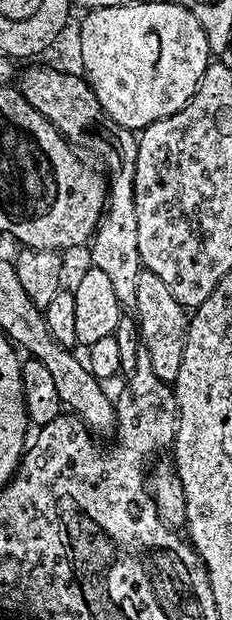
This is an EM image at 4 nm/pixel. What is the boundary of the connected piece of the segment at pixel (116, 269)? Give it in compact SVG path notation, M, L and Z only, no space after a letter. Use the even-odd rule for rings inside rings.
M38 63L27 64L30 66L23 73L21 70L17 74L18 92L24 95L24 99L28 99L28 103L32 103L32 107L36 107L36 111L40 111L40 115L47 117L71 145L81 147L83 150L85 150L84 148L103 149L106 152L106 169L104 168L105 176L108 178L106 208L103 209L102 218L98 220L98 225L94 229L94 236L88 242L89 264L95 269L104 271L104 275L108 275L108 279L112 279L112 287L116 287L116 299L119 303L123 307L132 307L136 303L136 283L134 281L143 270L140 247L137 244L136 203L134 202L134 172L136 171L136 151L138 150L135 130L120 127L120 123L107 117L104 107L100 107L100 99L96 99L85 76L79 75L77 72L75 72L76 74L65 73L64 70L53 69L50 65L34 64Z

